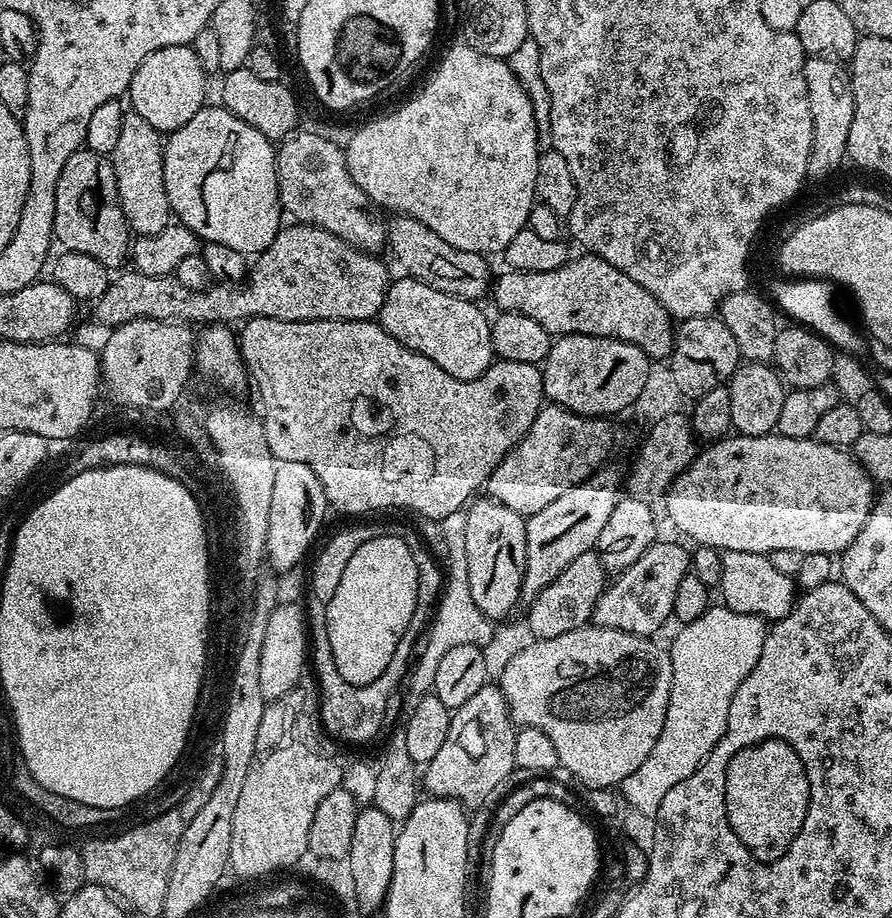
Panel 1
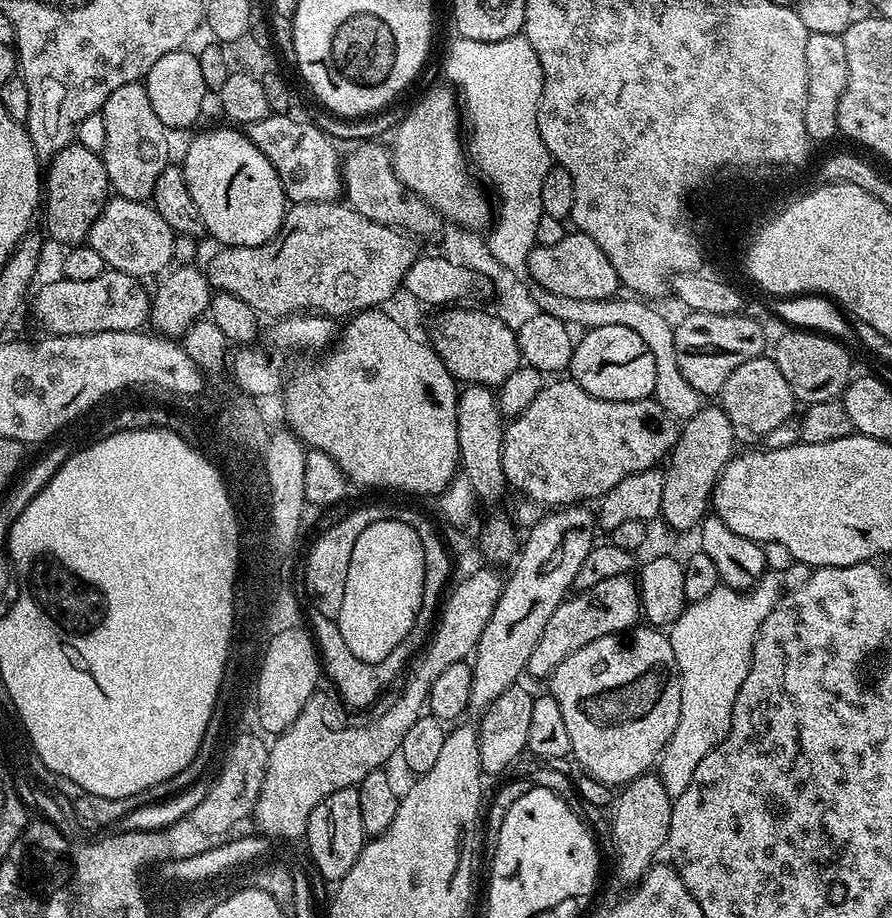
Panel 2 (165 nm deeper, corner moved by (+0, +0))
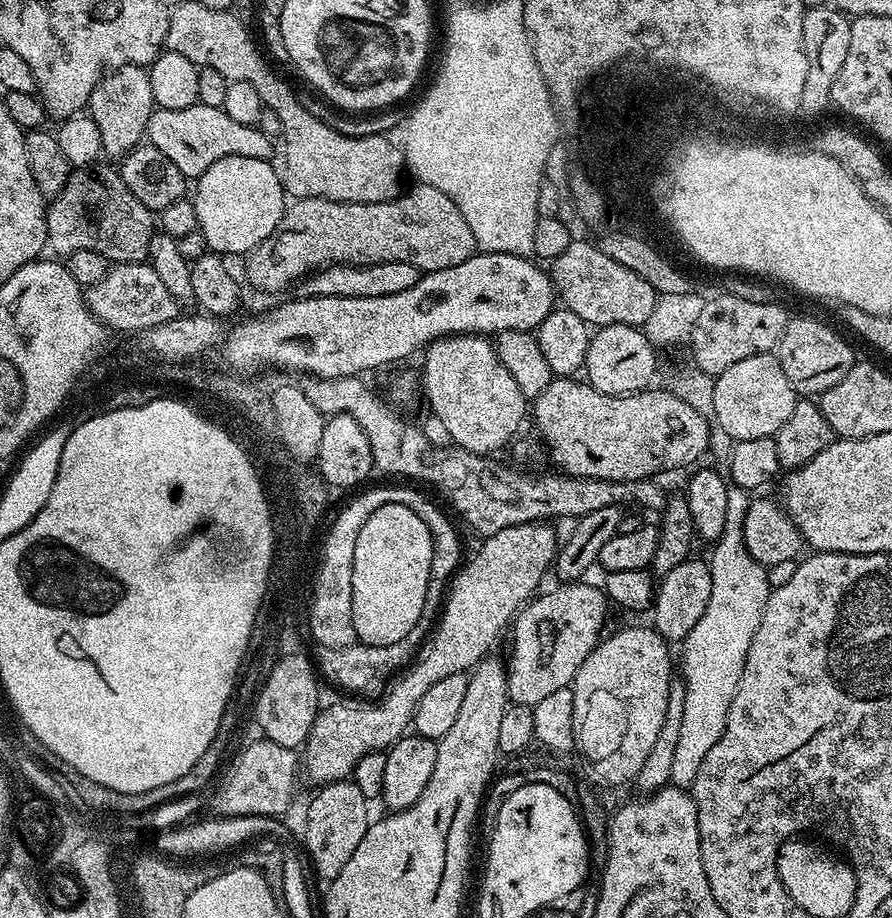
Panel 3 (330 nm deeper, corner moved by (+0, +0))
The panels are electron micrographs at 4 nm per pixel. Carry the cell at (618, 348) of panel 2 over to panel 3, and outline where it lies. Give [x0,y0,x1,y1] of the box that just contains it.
[584,324,657,396]

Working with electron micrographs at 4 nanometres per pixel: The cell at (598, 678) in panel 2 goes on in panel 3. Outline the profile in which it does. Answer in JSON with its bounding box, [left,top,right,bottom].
[571,627,674,786]

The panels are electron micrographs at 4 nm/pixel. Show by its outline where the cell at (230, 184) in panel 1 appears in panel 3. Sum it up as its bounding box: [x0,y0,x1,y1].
[194,156,286,254]

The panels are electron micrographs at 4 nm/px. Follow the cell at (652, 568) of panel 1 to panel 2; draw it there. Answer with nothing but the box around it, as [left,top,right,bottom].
[527,575,641,677]

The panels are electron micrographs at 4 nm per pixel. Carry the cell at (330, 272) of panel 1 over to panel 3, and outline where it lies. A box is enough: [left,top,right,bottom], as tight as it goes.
[247,182,477,292]

